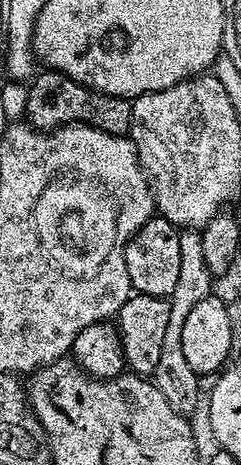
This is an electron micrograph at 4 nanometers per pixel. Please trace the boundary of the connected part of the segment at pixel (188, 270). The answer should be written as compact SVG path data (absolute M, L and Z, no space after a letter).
M183 230L180 241L180 277L177 278L175 291L168 297L170 300L170 312L168 313L168 329L164 333L164 346L160 353L160 362L156 365L152 382L160 393L164 393L164 401L176 409L176 413L187 417L193 416L193 411L198 407L198 376L188 365L184 357L184 349L180 349L180 332L184 329L184 321L196 301L204 301L212 293L212 276L208 265L204 265L204 252L200 245L200 234L197 230Z

